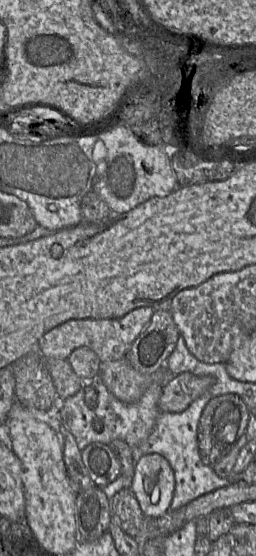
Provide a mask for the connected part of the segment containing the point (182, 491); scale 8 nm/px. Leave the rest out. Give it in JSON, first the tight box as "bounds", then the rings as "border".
{"bounds":[134,392,234,510],"border":[[[206,392],[182,412],[161,412],[147,439],[134,449],[136,459],[137,455],[157,453],[168,460],[175,477],[175,489],[169,510],[179,509],[206,493],[234,483],[232,476],[224,478],[218,476],[211,466],[203,462],[199,452],[199,420],[211,398],[210,392]]]}

